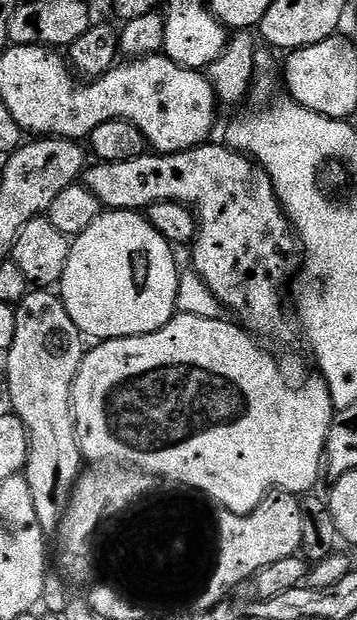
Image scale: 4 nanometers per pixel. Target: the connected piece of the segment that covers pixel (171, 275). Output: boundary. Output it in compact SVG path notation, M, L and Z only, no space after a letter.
M103 210L84 233L73 236L70 245L68 265L64 265L60 284L60 298L68 309L68 317L72 317L83 336L90 338L91 335L94 341L127 339L159 331L174 318L178 305L180 266L174 260L174 251L172 244L152 226L145 214Z

